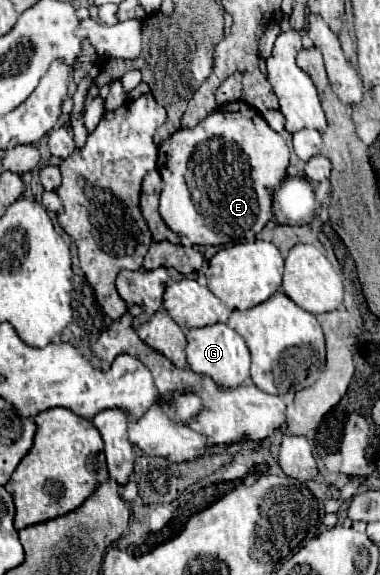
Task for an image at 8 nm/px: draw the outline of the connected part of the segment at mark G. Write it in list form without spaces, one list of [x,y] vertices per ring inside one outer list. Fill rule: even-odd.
[[[213,324],[205,328],[187,330],[187,364],[193,372],[213,378],[213,382],[223,390],[233,390],[249,382],[251,356],[245,340],[231,330],[227,324]]]

